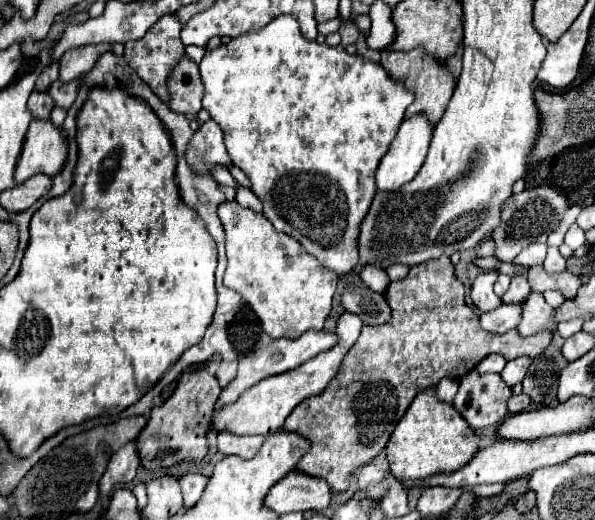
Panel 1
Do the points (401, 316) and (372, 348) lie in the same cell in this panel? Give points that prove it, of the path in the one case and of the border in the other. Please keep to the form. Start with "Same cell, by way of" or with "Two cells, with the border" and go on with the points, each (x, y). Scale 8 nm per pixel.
Same cell, by way of (406, 325), (375, 344)

